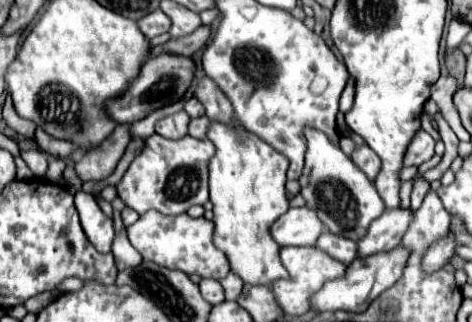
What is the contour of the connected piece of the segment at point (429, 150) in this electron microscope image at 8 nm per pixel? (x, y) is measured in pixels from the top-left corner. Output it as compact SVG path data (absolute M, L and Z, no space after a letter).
M419 130L405 152L403 164L405 166L419 166L419 164L427 162L433 156L433 148L435 148L435 140L425 130Z

